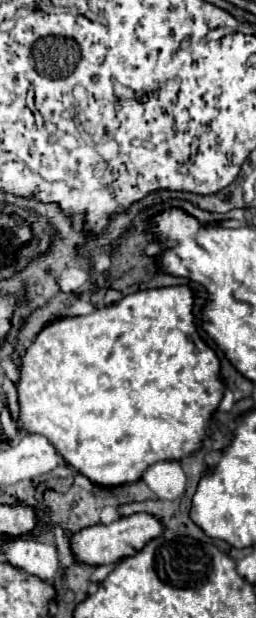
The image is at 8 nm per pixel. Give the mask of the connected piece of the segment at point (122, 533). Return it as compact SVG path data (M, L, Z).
M131 514L125 518L119 518L111 524L95 524L91 528L79 530L71 538L71 552L77 562L89 564L89 566L101 566L101 564L115 564L117 560L125 556L133 556L137 550L141 550L151 538L159 536L163 530L161 522L147 514Z

